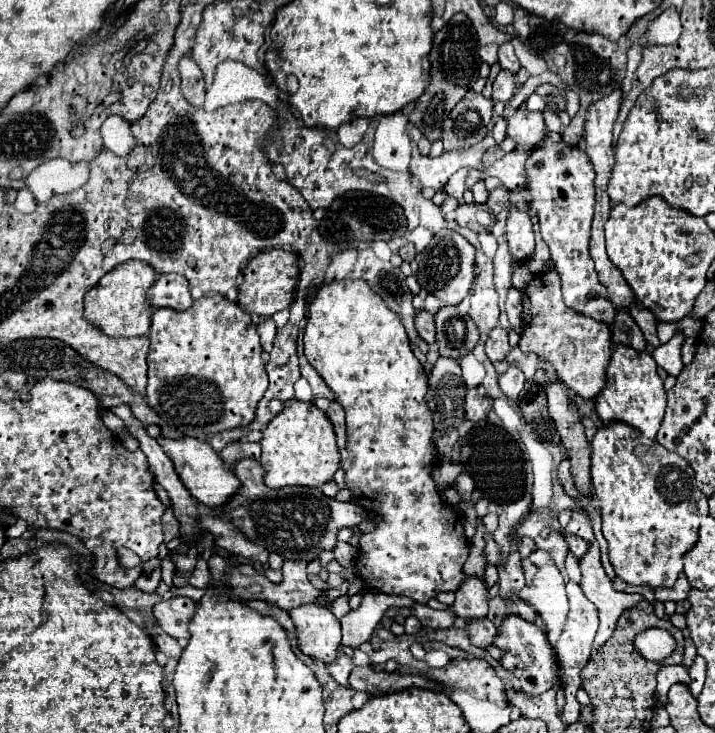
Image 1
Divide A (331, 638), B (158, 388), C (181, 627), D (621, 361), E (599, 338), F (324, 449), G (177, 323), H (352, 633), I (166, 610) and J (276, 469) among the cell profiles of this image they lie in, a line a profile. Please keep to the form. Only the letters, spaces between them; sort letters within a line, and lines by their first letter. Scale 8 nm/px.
A
B G
C I
D
E
F J
H

